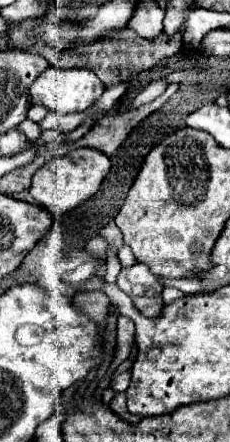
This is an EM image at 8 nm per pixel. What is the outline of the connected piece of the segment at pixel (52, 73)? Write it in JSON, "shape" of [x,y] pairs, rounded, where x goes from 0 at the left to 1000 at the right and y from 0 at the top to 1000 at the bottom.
{"shape":[[[217,149],[200,163],[183,163],[148,190],[130,195],[130,226],[139,235],[200,240],[226,253],[252,258],[304,258],[304,253],[357,253],[400,231],[417,231],[452,213],[452,190],[400,158],[330,154],[330,158],[261,158],[243,149]]]}

